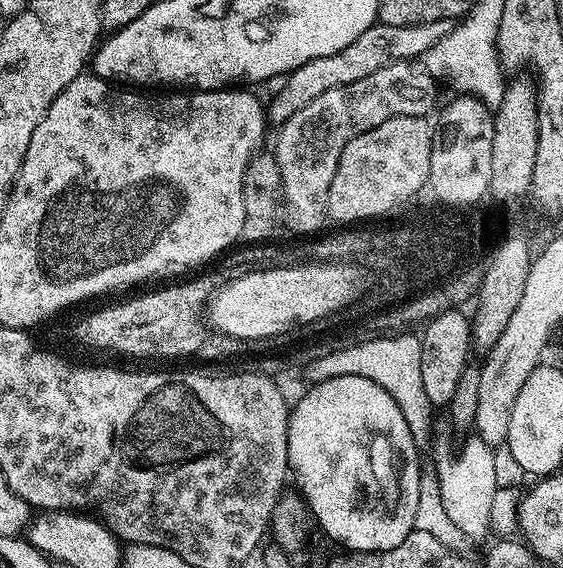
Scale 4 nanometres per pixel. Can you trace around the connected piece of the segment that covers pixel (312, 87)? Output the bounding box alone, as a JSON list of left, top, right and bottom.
[266,19,455,127]

